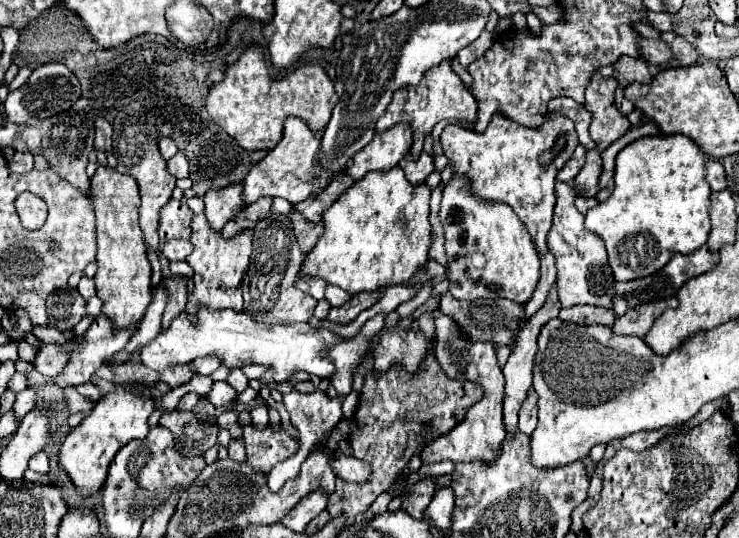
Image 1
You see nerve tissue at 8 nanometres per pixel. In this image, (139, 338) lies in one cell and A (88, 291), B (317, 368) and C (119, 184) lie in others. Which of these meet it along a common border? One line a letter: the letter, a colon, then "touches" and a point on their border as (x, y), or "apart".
A: apart
B: touches (149, 342)
C: touches (148, 305)

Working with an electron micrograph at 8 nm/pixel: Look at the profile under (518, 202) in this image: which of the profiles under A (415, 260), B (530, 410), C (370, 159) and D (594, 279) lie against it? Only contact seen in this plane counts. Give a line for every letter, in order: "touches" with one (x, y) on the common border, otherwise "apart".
A: apart
B: apart
C: apart
D: touches (549, 233)

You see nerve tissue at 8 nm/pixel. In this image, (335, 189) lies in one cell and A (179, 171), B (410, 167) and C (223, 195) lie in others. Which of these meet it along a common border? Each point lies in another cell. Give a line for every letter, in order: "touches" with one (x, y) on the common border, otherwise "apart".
A: apart
B: apart
C: apart

